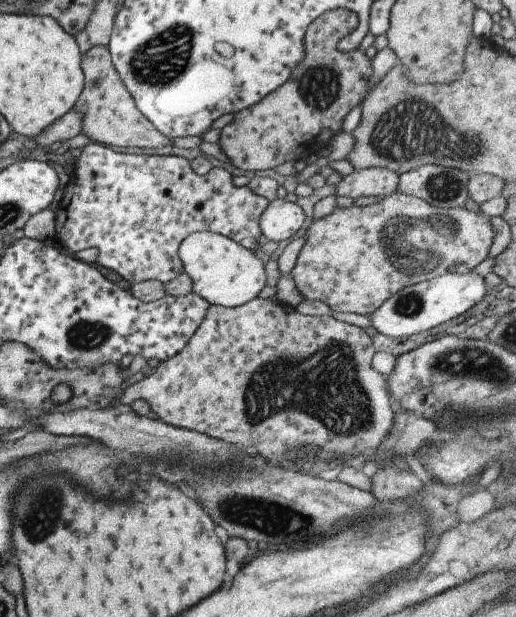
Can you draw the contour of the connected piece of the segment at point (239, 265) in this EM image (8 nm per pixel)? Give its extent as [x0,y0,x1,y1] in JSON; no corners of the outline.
[178,231,265,307]

